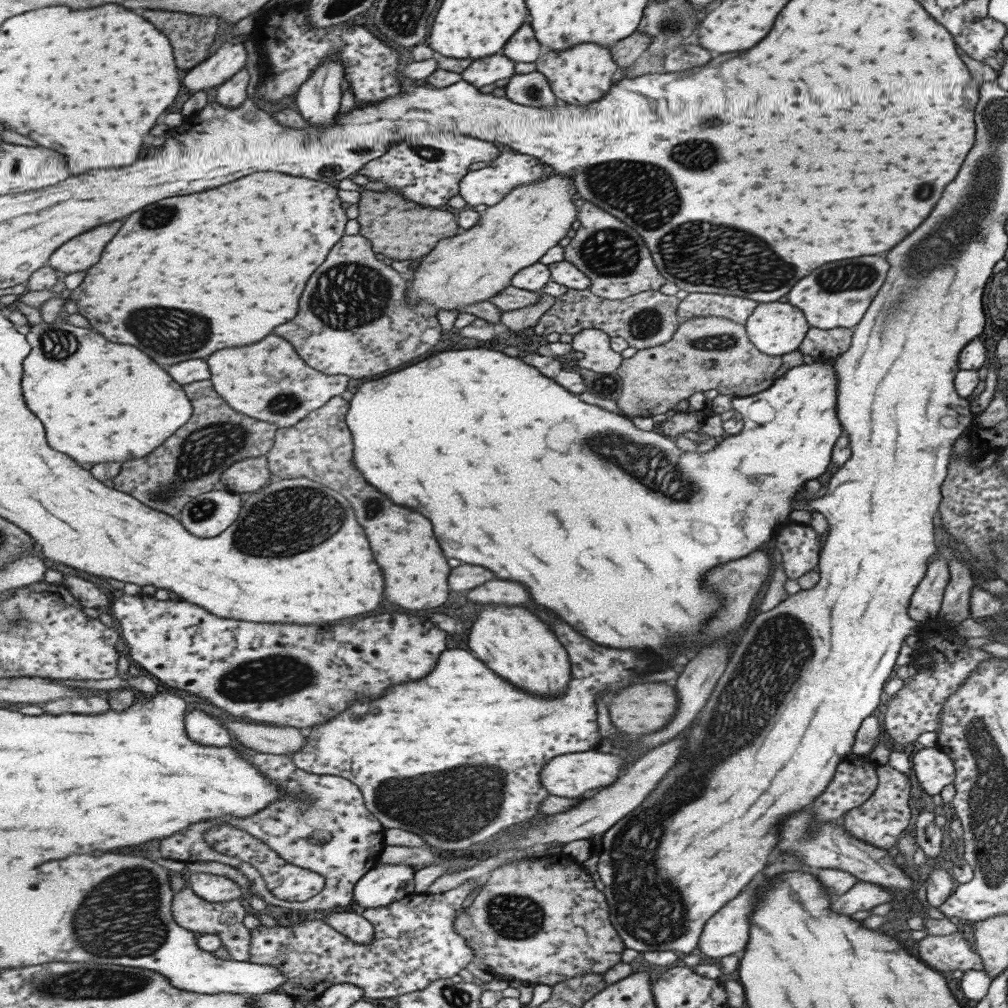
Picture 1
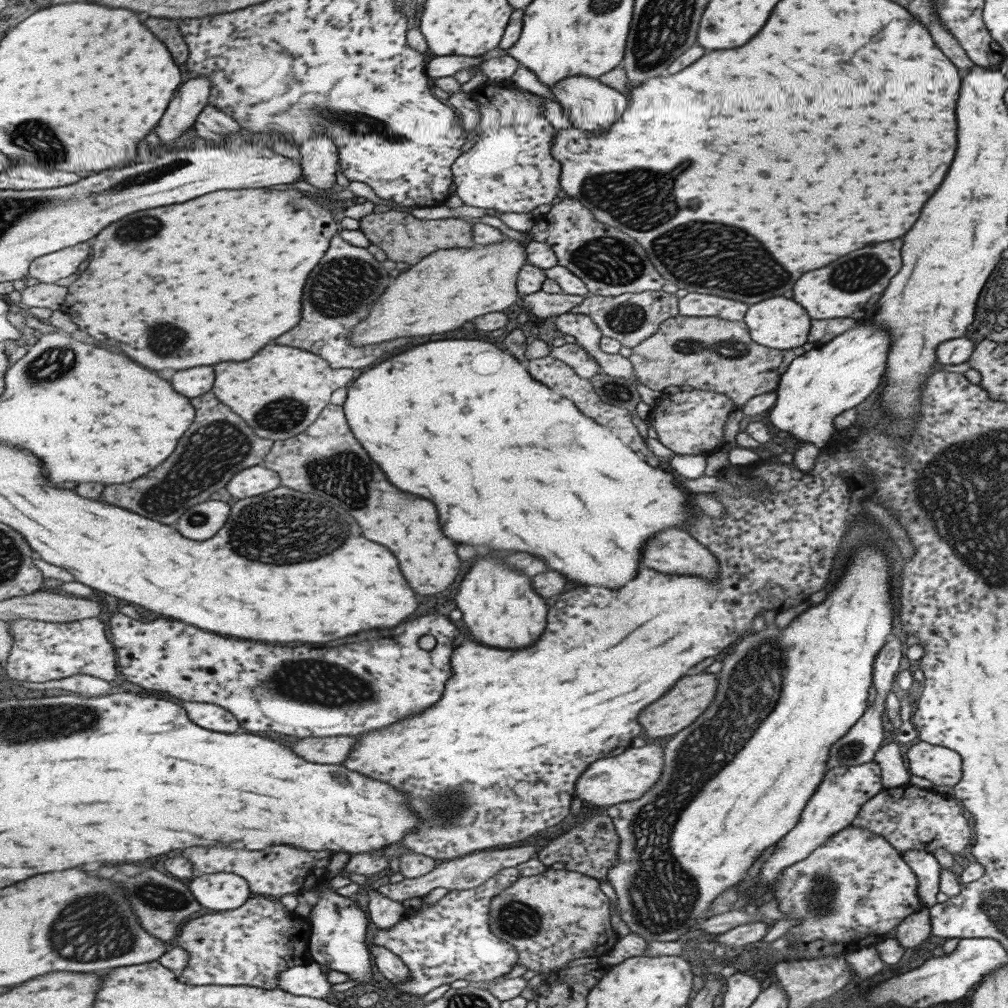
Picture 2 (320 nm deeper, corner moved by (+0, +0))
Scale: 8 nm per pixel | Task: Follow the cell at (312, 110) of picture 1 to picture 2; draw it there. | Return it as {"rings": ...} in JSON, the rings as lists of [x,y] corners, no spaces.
{"rings":[[[329,134],[313,135],[300,146],[303,158],[303,180],[325,193],[338,189],[337,170],[340,151]]]}

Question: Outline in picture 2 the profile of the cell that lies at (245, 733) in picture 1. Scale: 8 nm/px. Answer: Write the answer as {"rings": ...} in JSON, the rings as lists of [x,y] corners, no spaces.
{"rings":[[[335,736],[335,738],[305,738],[299,740],[293,748],[299,756],[315,764],[343,764],[351,750],[355,748],[357,738]]]}

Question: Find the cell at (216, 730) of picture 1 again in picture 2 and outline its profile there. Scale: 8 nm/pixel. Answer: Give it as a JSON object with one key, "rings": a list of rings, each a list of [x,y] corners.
{"rings":[[[183,700],[182,704],[193,722],[201,724],[203,728],[209,728],[215,732],[239,732],[241,730],[240,720],[237,720],[230,710],[218,704],[187,700]]]}

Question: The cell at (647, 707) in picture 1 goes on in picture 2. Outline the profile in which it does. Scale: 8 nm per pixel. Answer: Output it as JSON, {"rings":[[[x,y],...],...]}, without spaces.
{"rings":[[[715,674],[685,676],[685,680],[681,680],[681,684],[677,684],[677,688],[673,688],[673,692],[665,692],[665,696],[661,696],[661,700],[657,700],[657,704],[651,704],[645,712],[641,712],[641,724],[647,730],[645,734],[651,738],[661,738],[661,736],[669,736],[683,730],[711,704],[715,686],[717,686]]]}

